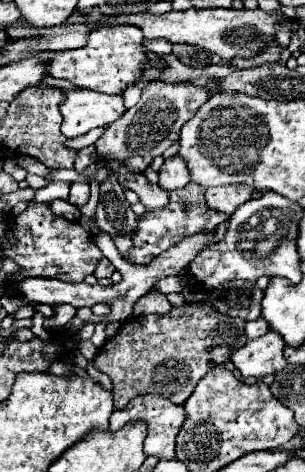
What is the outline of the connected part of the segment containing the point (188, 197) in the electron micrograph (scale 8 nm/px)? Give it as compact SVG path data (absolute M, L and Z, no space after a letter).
M189 182L185 188L169 192L167 206L159 210L147 210L143 216L139 216L137 230L133 234L133 246L125 254L121 254L125 260L133 264L149 264L153 258L157 258L163 250L169 250L171 246L179 244L183 238L193 236L197 232L213 232L221 222L227 222L229 216L217 210L211 210L205 202L205 188Z

